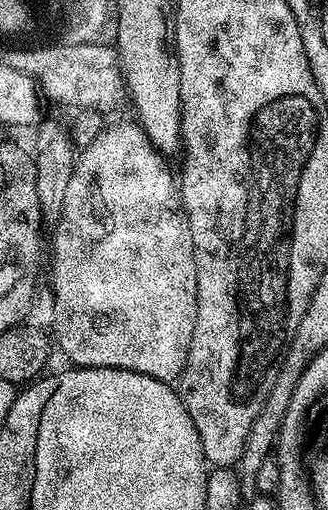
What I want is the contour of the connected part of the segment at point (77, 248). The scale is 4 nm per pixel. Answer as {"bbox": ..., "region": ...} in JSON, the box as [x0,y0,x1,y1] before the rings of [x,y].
{"bbox":[52,125,198,383],"region":[[[137,125],[114,126],[95,133],[86,151],[77,159],[72,180],[68,180],[68,192],[64,192],[62,212],[57,219],[58,231],[54,234],[54,330],[52,338],[57,349],[63,350],[78,368],[103,366],[140,372],[161,382],[173,383],[182,377],[188,352],[192,344],[192,332],[196,328],[198,315],[198,293],[196,292],[196,256],[192,244],[192,228],[182,204],[179,183],[174,183],[167,159],[149,142],[148,136]]]}

